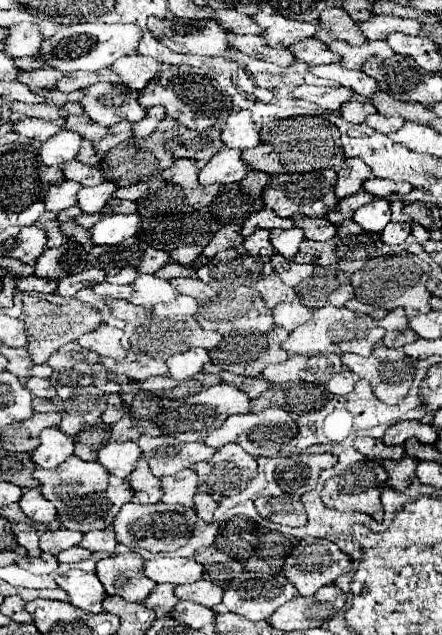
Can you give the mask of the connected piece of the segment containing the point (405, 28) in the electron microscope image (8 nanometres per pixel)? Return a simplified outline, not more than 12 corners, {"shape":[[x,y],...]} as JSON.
{"shape":[[371,16],[359,22],[367,40],[385,40],[391,32],[419,34],[419,20]]}

